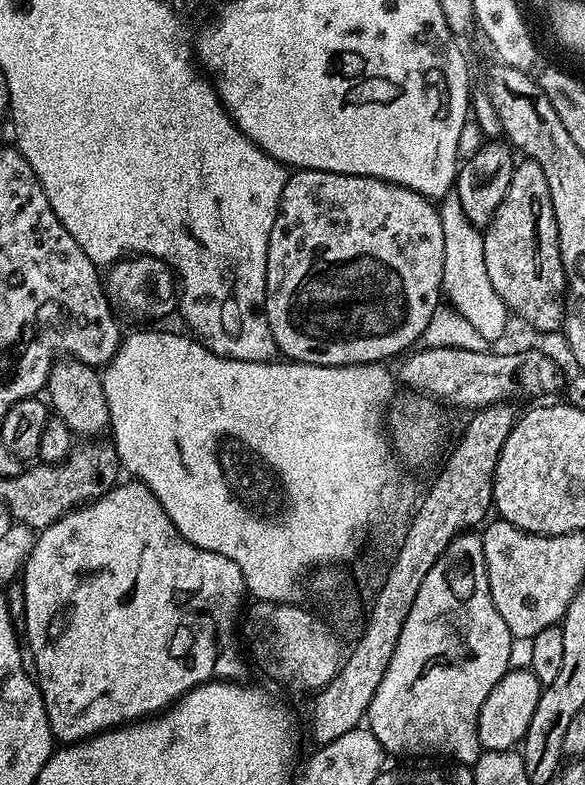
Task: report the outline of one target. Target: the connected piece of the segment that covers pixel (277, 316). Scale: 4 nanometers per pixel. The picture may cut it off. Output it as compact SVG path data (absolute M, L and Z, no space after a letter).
M296 170L291 173L282 190L280 199L280 209L278 214L272 220L272 229L268 239L268 257L266 258L266 290L264 291L264 316L268 319L268 325L272 331L272 337L276 343L277 349L281 353L285 352L289 361L298 364L320 364L323 368L335 368L337 366L372 366L377 362L388 362L391 356L399 357L407 353L409 349L417 343L420 335L426 330L427 323L437 308L441 307L440 287L444 284L444 255L450 252L450 240L444 237L444 220L440 217L440 212L435 208L433 201L427 196L422 196L409 188L403 188L400 184L388 184L385 180L375 180L369 176L346 176L344 174L334 174L333 172L310 172L307 170Z

